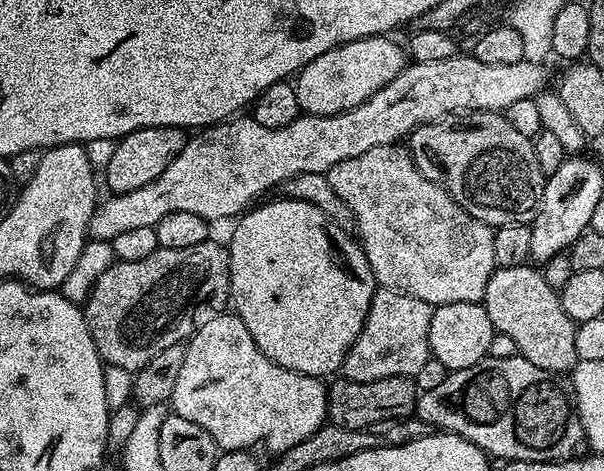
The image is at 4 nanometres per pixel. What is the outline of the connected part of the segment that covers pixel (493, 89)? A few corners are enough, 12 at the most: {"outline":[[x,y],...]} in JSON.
{"outline":[[537,60],[410,62],[352,110],[252,118],[187,139],[110,194],[109,242],[168,214],[237,218],[447,114],[505,113],[547,87]]}

